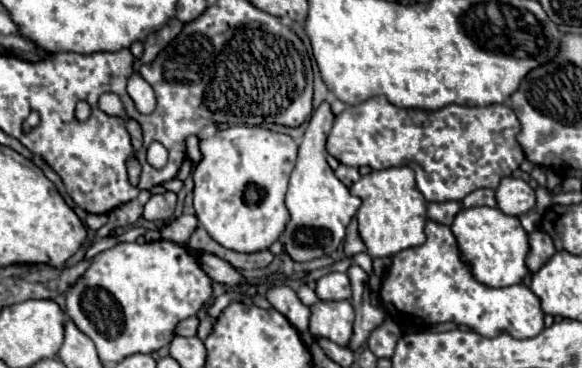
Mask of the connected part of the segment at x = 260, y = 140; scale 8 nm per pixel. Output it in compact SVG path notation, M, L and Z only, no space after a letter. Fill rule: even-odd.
M234 125L200 141L204 159L194 167L194 209L208 235L226 249L254 253L268 249L282 235L290 213L284 205L298 145L264 127Z

